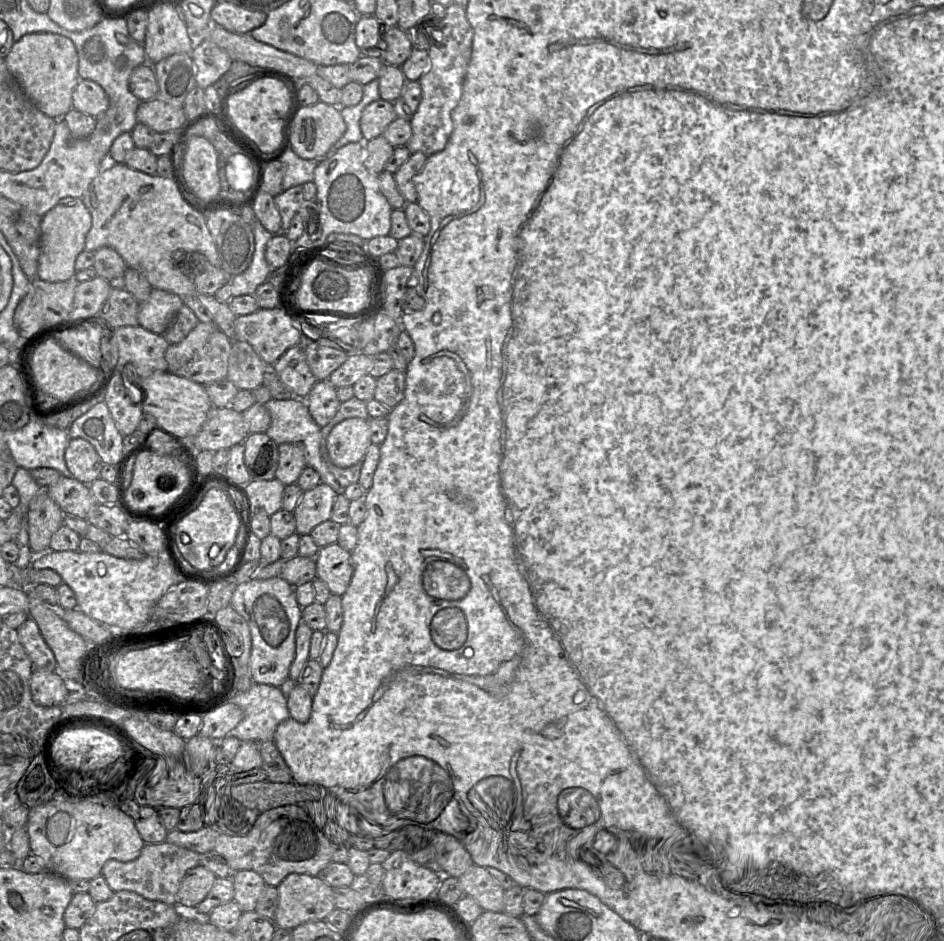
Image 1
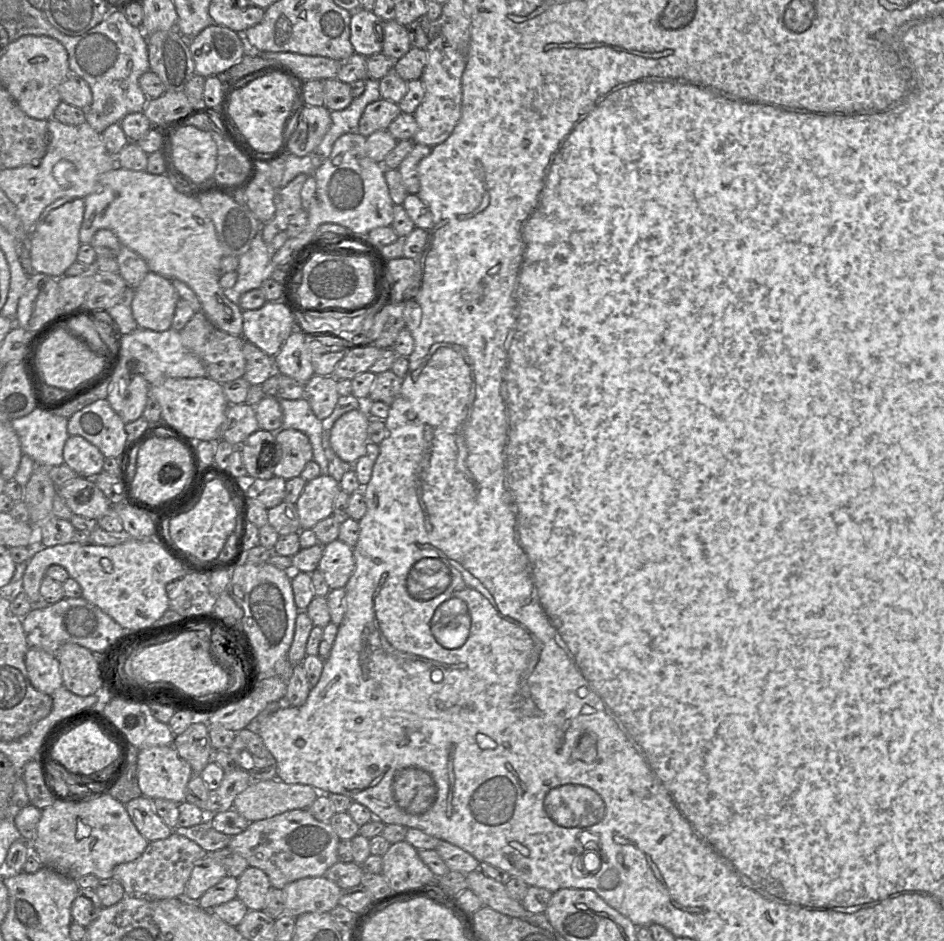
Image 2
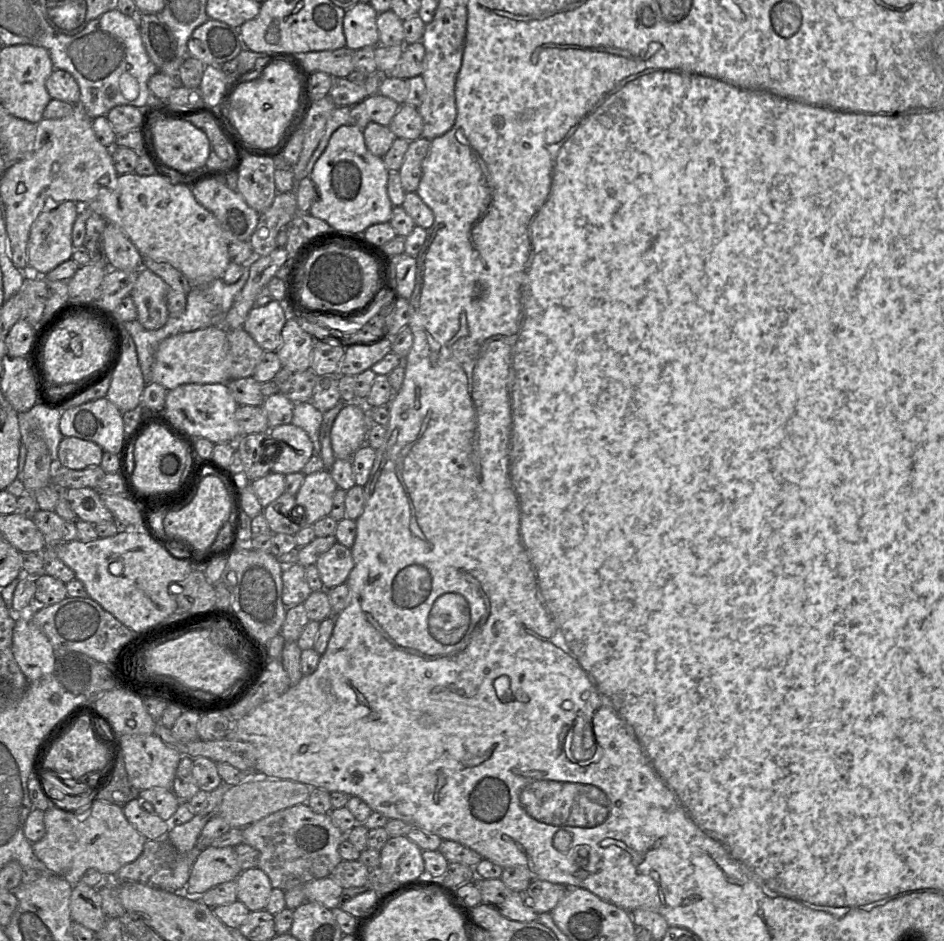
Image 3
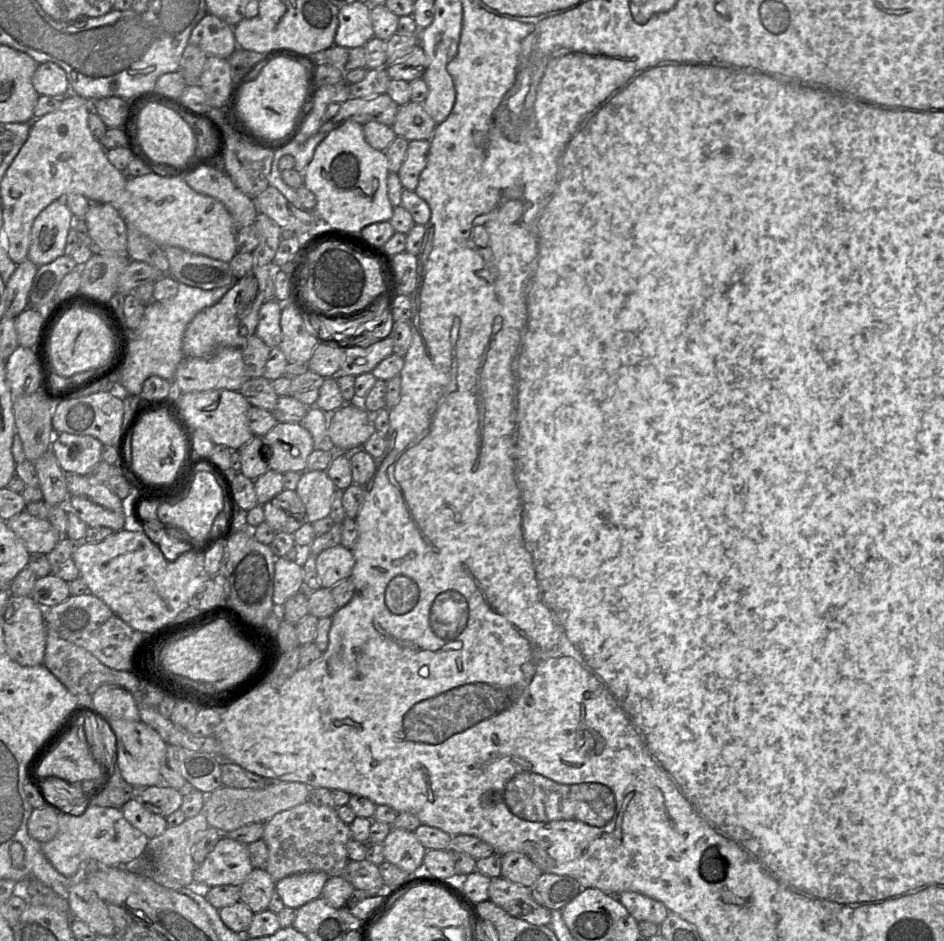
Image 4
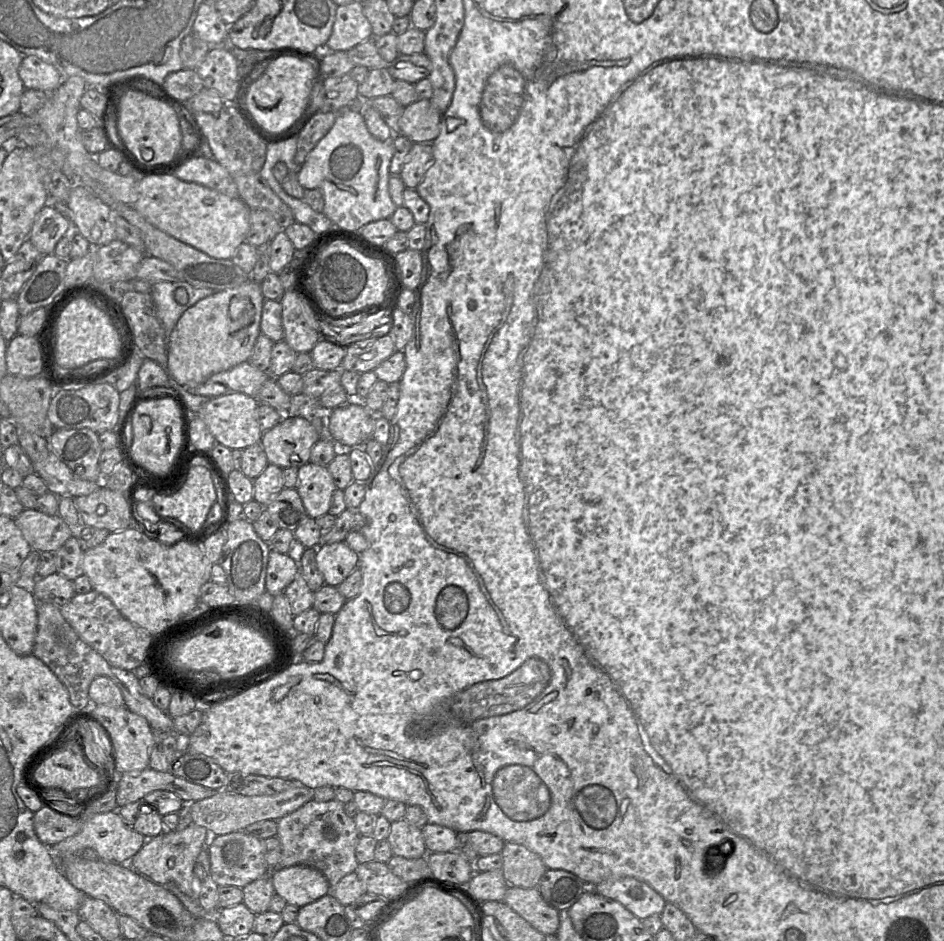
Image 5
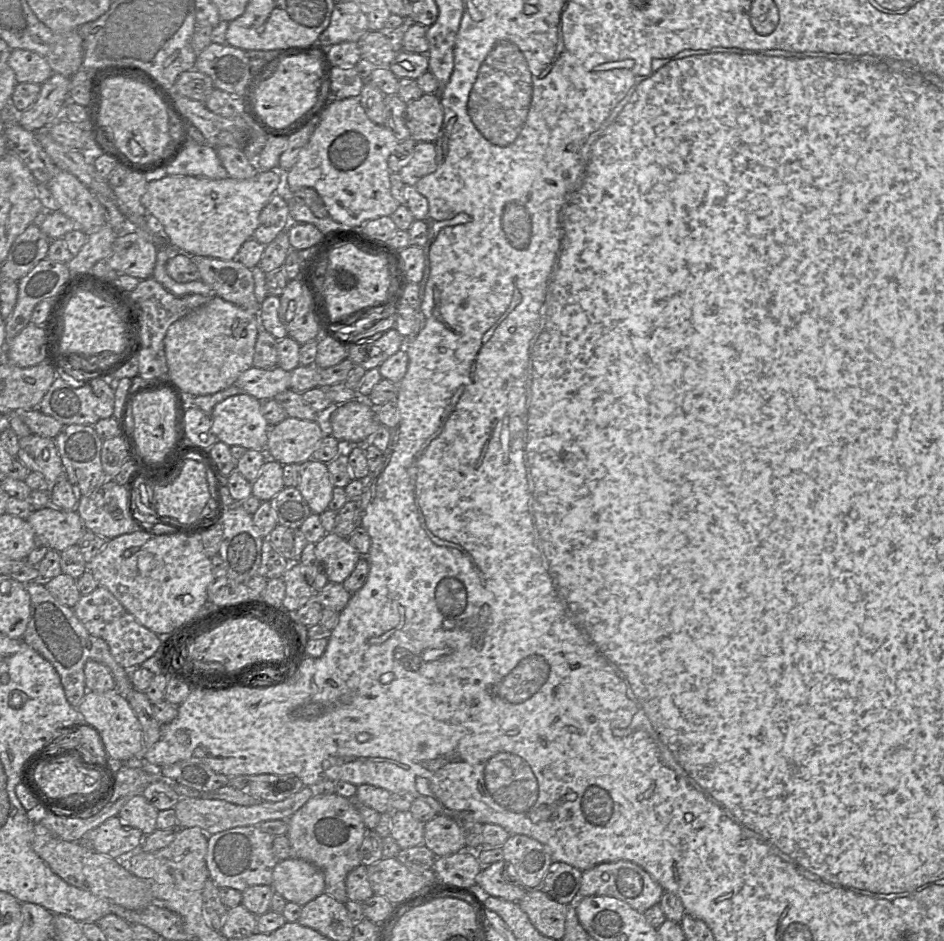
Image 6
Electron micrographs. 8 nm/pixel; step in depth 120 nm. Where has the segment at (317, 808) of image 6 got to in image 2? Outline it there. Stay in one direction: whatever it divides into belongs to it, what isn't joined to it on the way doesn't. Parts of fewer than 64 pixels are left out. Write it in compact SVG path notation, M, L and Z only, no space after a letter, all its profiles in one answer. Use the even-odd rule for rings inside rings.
M293 809L271 818L251 822L243 832L231 837L228 847L243 856L248 865L261 869L272 887L283 889L285 885L306 877L321 877L328 868L339 861L340 838L330 822L317 820L307 809Z

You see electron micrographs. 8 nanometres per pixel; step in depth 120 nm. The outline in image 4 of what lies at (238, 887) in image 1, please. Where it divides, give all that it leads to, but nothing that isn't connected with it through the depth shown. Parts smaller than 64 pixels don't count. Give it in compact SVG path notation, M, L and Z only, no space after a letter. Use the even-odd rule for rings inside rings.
M253 869L240 886L240 901L254 913L268 910L276 882L265 869Z

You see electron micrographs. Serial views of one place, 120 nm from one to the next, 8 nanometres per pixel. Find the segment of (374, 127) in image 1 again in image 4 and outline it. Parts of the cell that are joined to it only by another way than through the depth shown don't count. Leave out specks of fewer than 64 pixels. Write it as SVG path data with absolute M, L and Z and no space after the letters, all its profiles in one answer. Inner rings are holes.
M386 93L365 98L348 98L341 104L337 114L325 122L318 132L330 133L346 121L355 121L363 125L369 121L376 121L392 126L399 107Z

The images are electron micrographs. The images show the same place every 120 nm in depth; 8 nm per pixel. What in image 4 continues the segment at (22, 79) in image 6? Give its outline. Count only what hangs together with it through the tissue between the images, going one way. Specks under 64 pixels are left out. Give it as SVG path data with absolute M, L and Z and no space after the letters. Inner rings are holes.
M40 63L32 77L32 84L39 95L64 97L71 93L65 71L56 63Z

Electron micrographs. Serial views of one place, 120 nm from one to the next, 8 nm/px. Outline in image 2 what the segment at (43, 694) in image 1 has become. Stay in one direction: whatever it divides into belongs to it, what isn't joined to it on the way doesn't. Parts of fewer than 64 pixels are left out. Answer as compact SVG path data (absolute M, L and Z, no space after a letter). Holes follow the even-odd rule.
M29 647L25 666L31 684L38 691L51 695L62 686L59 661L54 655Z

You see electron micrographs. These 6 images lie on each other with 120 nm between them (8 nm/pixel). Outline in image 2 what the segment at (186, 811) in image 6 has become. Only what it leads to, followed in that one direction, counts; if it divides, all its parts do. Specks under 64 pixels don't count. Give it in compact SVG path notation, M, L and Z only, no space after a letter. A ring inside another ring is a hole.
M278 778L253 781L236 796L233 809L255 822L288 810L308 809L318 795L308 784L290 784Z

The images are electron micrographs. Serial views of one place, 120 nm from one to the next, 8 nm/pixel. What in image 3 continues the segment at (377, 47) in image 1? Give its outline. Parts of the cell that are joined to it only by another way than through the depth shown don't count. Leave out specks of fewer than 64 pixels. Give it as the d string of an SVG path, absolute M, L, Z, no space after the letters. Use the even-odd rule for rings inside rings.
M358 2L345 10L343 18L345 47L359 50L368 46L380 45L376 23L378 14L369 3L363 2Z

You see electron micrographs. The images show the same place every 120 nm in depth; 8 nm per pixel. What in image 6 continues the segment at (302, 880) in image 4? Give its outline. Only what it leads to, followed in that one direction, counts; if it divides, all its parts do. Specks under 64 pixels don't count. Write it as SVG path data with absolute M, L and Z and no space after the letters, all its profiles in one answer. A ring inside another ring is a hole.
M290 857L274 867L271 886L287 902L302 907L324 893L324 873L308 861Z

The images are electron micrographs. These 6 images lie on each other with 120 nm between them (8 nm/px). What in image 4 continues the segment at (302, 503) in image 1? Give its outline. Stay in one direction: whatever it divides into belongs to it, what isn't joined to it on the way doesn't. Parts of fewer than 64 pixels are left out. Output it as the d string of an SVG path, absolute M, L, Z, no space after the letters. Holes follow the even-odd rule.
M326 471L302 472L295 491L305 505L307 522L314 523L330 515L336 486Z

